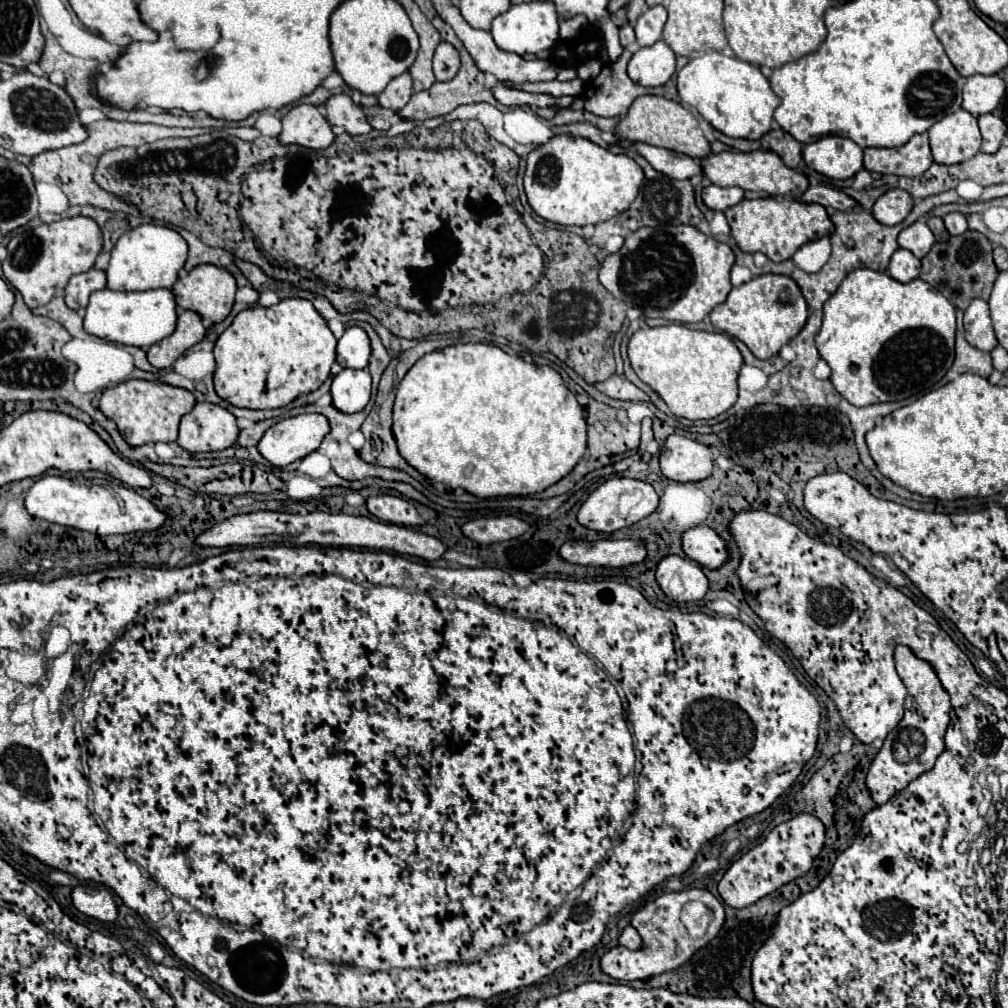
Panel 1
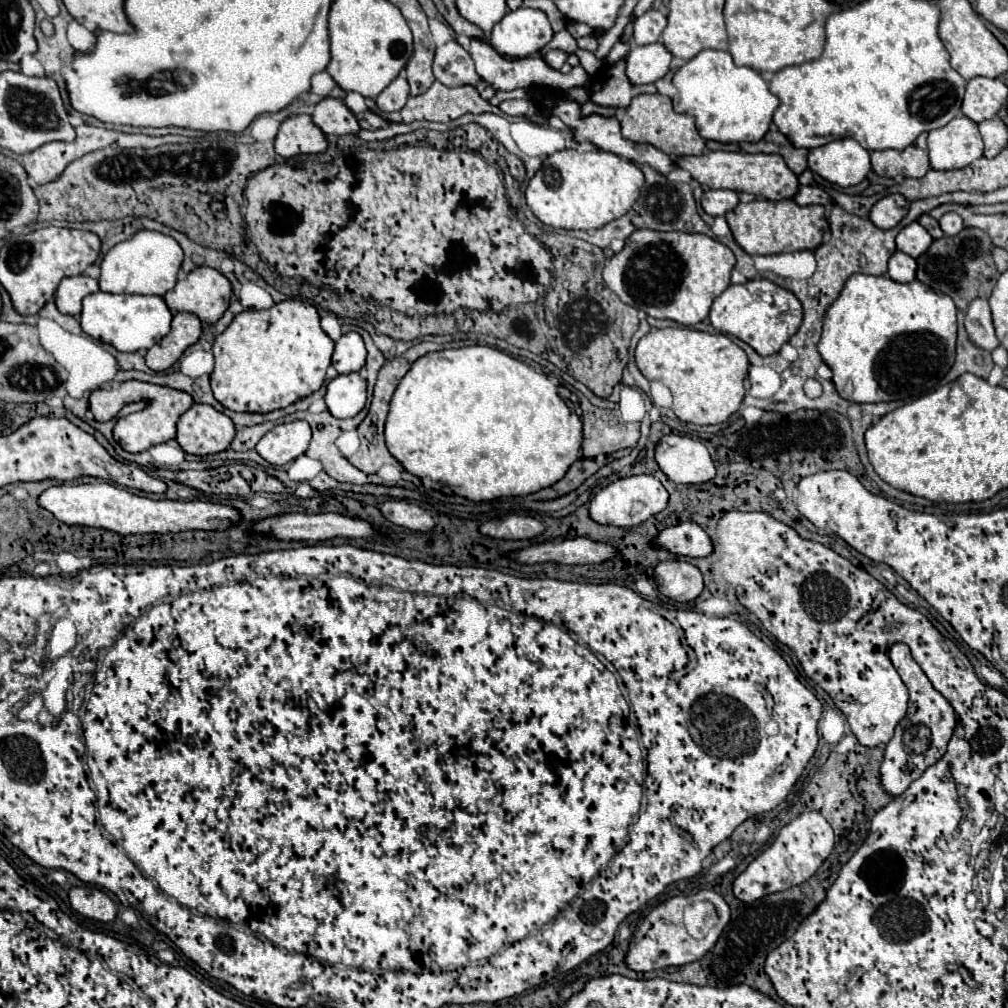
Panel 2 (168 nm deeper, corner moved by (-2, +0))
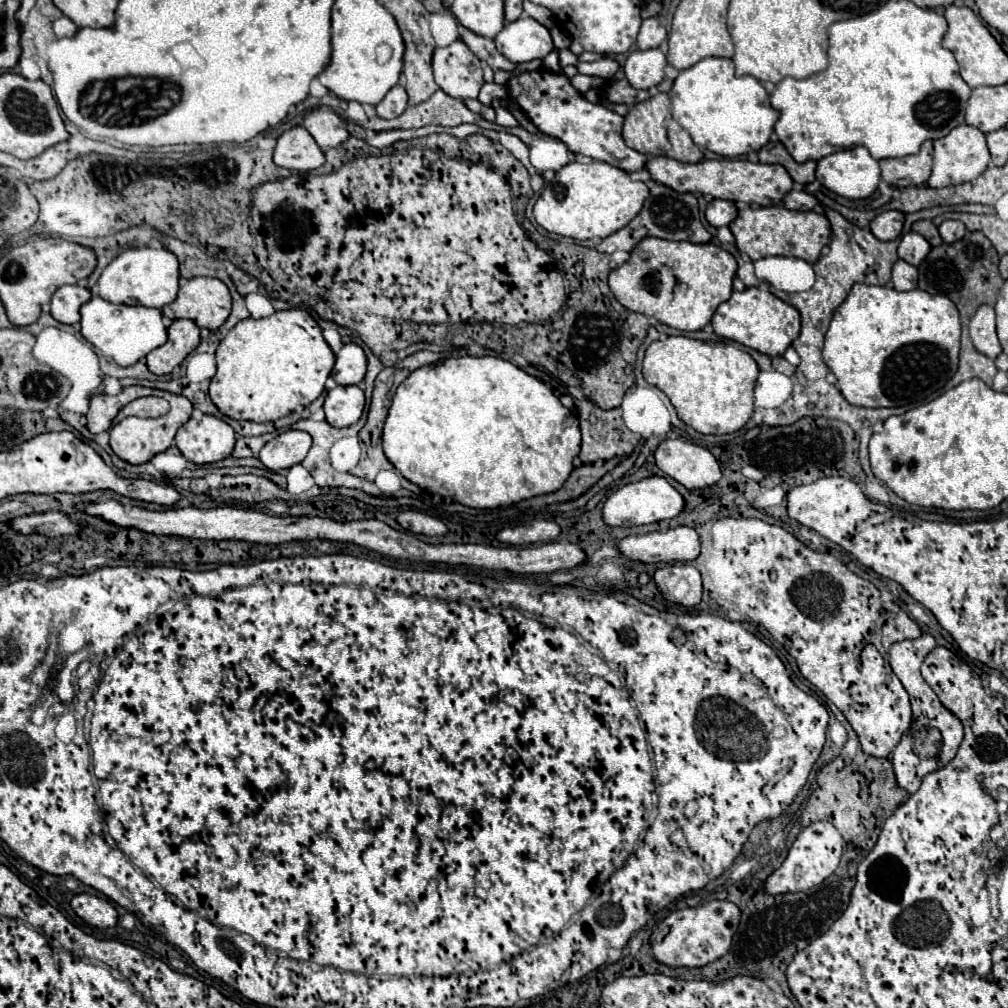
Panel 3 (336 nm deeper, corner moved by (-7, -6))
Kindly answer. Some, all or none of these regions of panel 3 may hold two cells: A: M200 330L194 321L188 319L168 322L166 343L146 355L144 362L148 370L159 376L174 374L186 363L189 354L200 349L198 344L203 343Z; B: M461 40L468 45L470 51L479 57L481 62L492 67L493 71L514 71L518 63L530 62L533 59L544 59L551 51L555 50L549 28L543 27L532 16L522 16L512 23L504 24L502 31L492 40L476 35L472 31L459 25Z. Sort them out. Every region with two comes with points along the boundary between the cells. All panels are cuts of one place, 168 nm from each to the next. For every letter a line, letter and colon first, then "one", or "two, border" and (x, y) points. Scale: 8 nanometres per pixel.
A: one
B: two, border (493, 40), (494, 46), (516, 65)

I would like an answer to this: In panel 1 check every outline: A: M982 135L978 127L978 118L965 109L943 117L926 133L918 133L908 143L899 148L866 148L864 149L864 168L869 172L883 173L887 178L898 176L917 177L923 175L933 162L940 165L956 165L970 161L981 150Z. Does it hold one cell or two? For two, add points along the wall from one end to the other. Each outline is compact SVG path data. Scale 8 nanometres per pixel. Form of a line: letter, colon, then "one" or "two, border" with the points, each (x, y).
A: two, border (928, 132), (930, 153), (934, 161)

